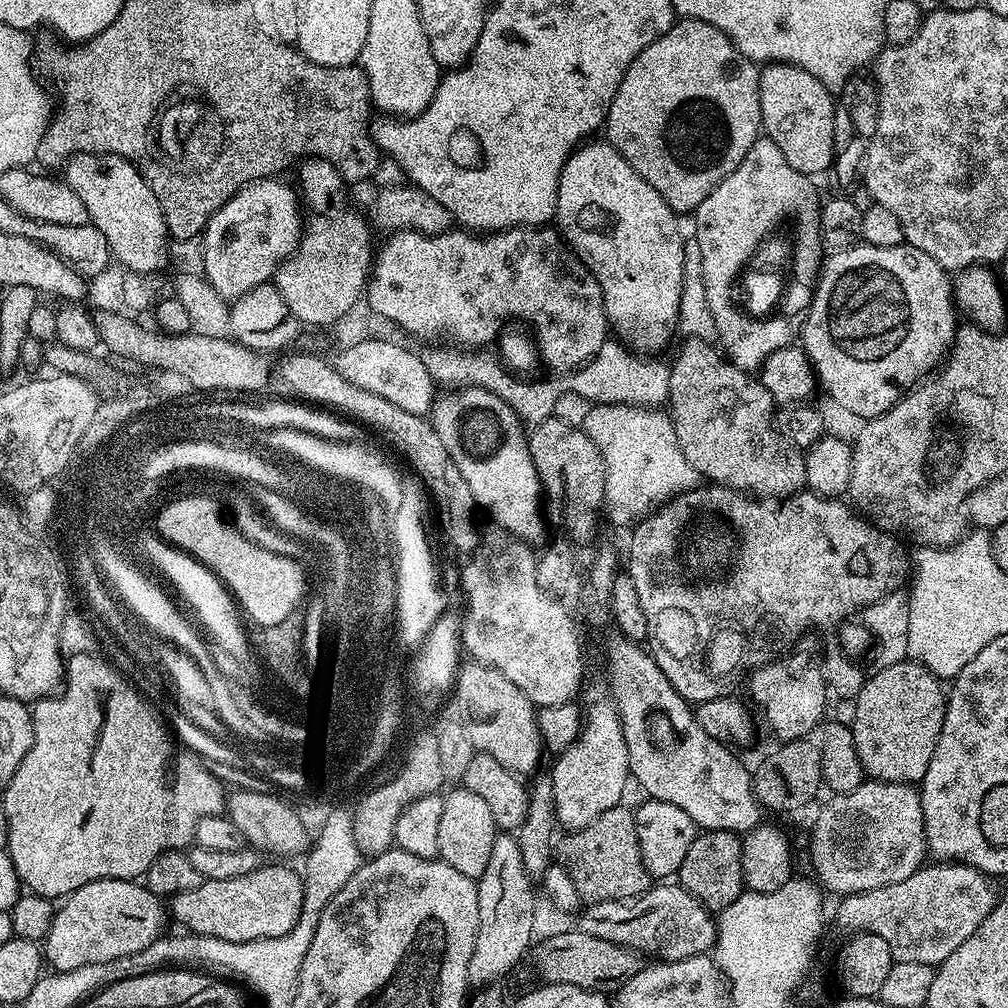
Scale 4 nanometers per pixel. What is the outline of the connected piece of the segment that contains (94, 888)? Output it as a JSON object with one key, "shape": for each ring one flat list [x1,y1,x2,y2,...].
{"shape":[[102,878,86,882,61,904,64,905,55,909,50,930,42,941,44,959,52,972,78,970,78,966,138,954,138,950,146,950,150,942,165,935,164,923,170,920,165,901,136,880]]}

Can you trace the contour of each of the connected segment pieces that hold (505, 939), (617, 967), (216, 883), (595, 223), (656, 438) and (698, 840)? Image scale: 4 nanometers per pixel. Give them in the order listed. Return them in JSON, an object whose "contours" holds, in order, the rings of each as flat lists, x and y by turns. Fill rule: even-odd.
{"contours":[[[497,835,490,862,476,885,478,890,478,938,468,963,469,985,492,986,533,947,532,931,536,928,536,892,522,862,520,841,515,835]],[[579,930,560,932,549,940,544,940,535,949,536,960,540,963,540,980,545,984,569,984,579,988,589,988,592,992,605,994,615,993,634,974,640,971,642,960,631,948,623,948,620,944,606,942,602,938,594,938,594,934,586,934]],[[265,863,238,878,204,880,194,890,179,892,171,897,171,915,178,923,185,924,188,932,206,934,210,938,226,938,226,942,250,942,286,934,300,917,304,880,298,873,283,868,280,865,283,863,272,863,276,864]],[[592,143,581,144,569,156,562,170,554,220,565,244,588,267,590,274,594,274,602,290,611,331,625,345,633,344,637,349,632,348,637,353,660,354,656,352,662,351,678,336,680,299,684,290,685,237,676,225,677,213,673,212,662,194,658,194,658,190,654,190,654,186,650,186,650,182,646,182,646,178,642,178,642,174,638,174,638,170,634,170,634,166,630,166,630,162,626,162,612,144]],[[596,404,588,409,582,427,602,454,608,483,604,508,616,525,634,526,678,493,701,487,700,472,686,462,678,446,671,415,630,404]],[[704,830,694,838,690,850,686,850,686,858,682,858,682,866,678,873,678,883,685,888,699,904,713,913,724,911,730,902,734,902,745,891,742,878,742,858,744,845,741,837,726,830]]]}

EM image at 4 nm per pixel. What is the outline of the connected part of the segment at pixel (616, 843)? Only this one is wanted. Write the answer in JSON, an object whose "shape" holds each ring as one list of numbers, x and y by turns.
{"shape":[[624,807,606,810,590,826,569,831,561,844,559,841,558,862,570,874,581,901,597,904,603,900,627,900,653,887,654,877,646,870,638,846,635,811]]}

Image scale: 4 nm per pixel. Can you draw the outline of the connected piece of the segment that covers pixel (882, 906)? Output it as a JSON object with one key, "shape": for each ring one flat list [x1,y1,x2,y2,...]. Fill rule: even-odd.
{"shape":[[932,862,927,866,922,866,910,878,902,878,902,882,887,884,874,890,865,892,855,892,843,897,836,908,836,920,845,928,845,933,855,934,858,932,869,932,878,934,894,949,896,960,902,962,922,962,939,966,994,910,998,899,998,891,988,873,980,872,977,868,972,868,969,864,959,862]]}

